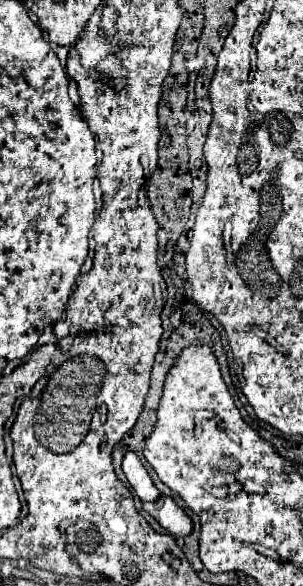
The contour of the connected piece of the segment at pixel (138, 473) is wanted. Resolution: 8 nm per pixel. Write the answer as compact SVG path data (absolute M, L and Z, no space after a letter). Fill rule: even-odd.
M132 451L126 453L126 457L122 461L122 471L124 471L128 483L132 485L132 489L136 491L136 495L140 497L140 501L156 501L160 497L160 491L154 487L142 461Z

